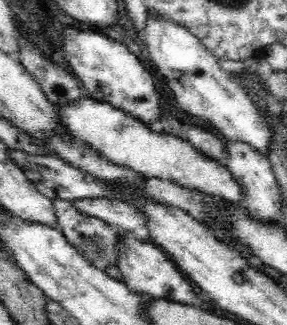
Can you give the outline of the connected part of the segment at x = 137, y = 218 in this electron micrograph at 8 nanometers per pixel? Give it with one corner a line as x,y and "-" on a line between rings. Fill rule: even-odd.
86,198
72,202
74,207
89,216
95,216
125,231
135,231
145,228
146,218
144,214
131,203
117,199

